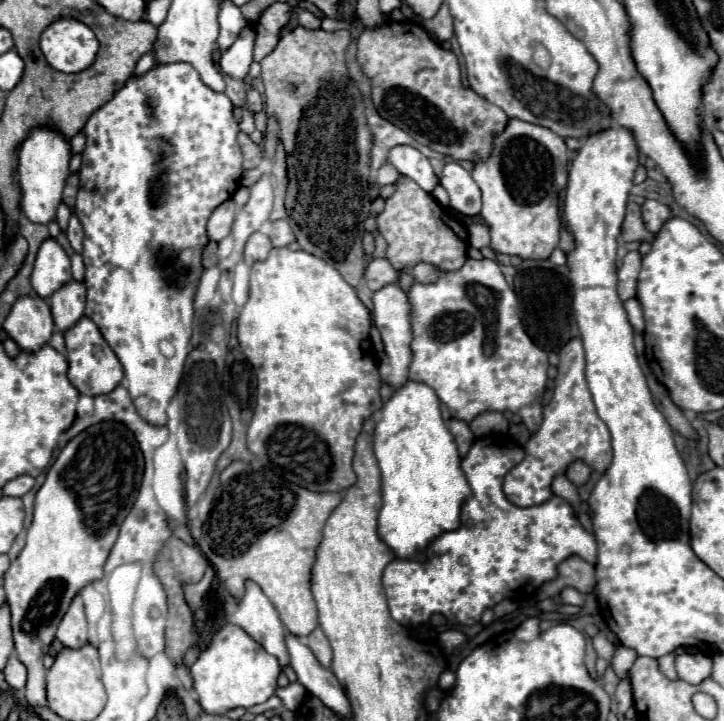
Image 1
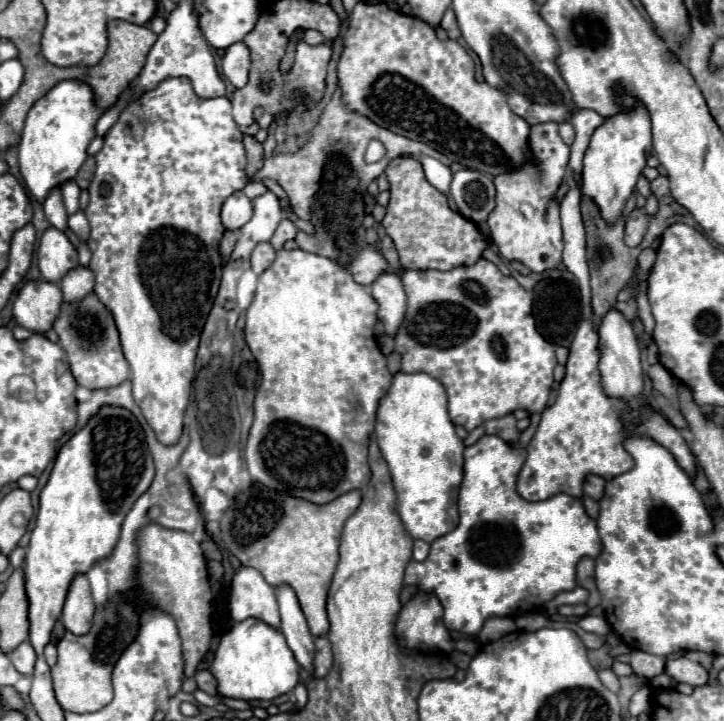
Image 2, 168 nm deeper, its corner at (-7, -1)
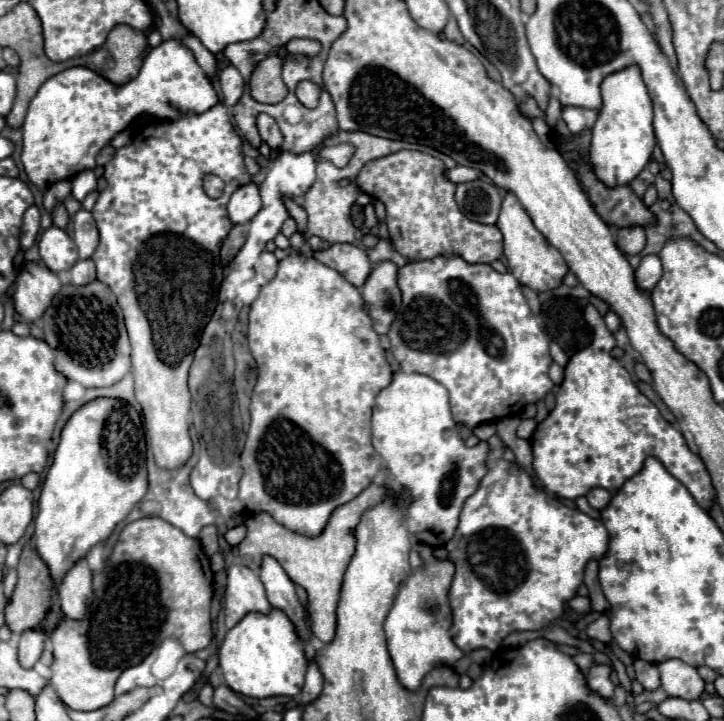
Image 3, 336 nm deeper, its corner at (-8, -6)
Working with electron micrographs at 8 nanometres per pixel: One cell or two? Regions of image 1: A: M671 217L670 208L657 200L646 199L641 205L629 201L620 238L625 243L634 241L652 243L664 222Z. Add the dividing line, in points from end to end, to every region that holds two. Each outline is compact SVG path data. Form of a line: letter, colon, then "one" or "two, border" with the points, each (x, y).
A: two, border (641, 205), (640, 213), (644, 226), (654, 235)

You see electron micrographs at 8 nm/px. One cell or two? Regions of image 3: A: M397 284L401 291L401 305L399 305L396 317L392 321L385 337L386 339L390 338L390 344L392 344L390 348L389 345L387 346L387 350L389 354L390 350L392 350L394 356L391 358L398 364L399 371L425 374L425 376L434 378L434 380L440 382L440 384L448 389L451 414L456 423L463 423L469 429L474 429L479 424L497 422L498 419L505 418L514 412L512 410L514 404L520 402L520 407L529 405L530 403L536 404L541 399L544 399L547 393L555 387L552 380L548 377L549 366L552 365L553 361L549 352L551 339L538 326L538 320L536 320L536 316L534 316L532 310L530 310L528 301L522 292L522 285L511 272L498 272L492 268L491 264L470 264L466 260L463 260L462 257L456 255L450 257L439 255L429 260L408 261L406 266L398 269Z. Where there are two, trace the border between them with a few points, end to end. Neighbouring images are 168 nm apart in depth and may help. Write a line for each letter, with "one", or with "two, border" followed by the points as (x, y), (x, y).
A: one

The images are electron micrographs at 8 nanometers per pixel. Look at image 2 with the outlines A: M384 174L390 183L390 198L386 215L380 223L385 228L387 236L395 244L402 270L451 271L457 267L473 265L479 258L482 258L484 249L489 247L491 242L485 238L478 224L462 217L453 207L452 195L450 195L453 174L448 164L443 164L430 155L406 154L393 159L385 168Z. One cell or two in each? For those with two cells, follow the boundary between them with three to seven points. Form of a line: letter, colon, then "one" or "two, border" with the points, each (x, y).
A: two, border (404, 155), (414, 158), (422, 166), (426, 180), (452, 205)

